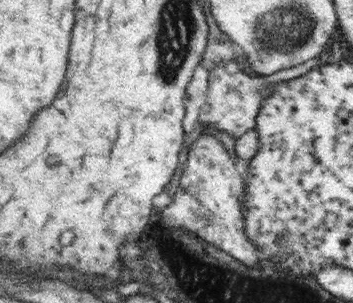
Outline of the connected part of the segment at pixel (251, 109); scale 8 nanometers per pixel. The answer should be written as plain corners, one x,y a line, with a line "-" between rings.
312,58
299,66
279,70
275,74
265,76
258,74
256,76
248,75
240,71
239,73
230,74
226,71
225,65
216,64
208,73
208,93
206,103
202,106
199,115
201,124
211,125
219,130
230,134
232,138
238,139
247,131
251,131
257,127
257,116
262,111
262,90
266,88
269,82
288,81
306,72
309,72
313,67
317,67
321,60

